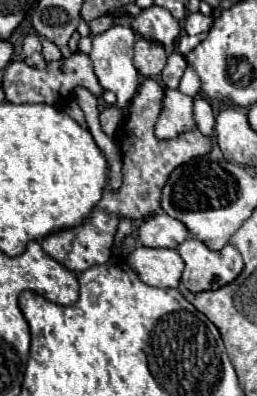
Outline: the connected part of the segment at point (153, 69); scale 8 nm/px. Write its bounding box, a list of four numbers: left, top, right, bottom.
[135,39,167,77]

